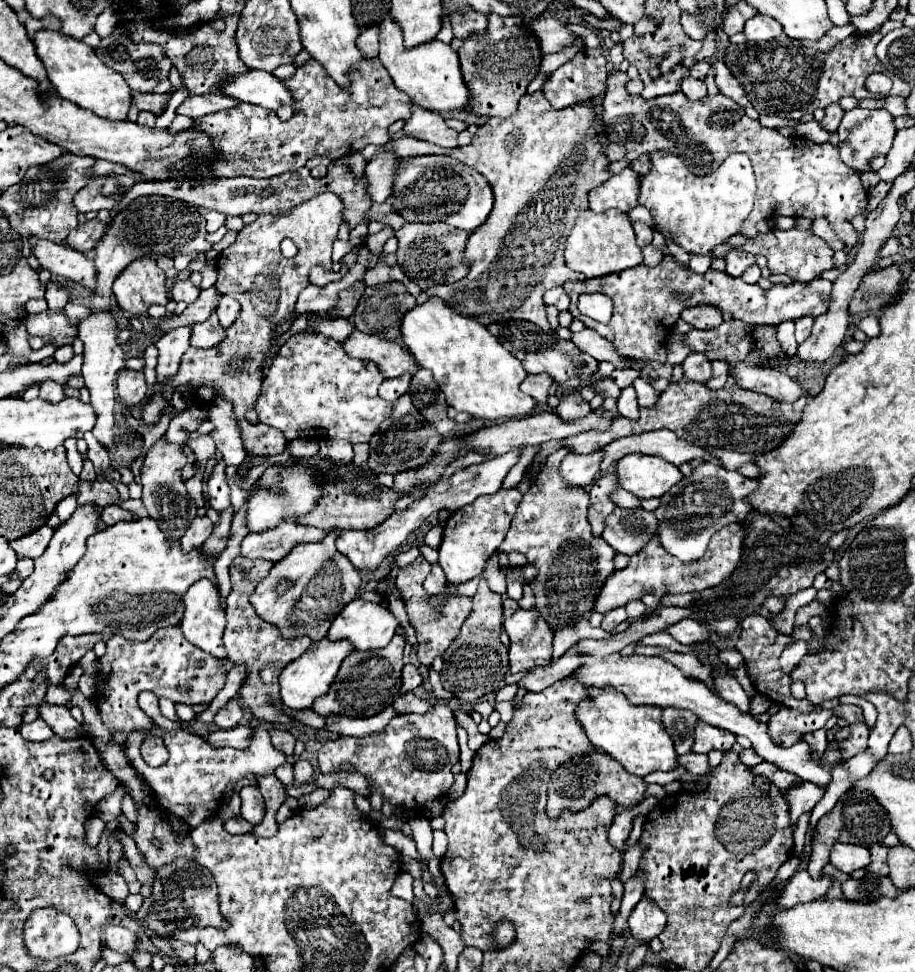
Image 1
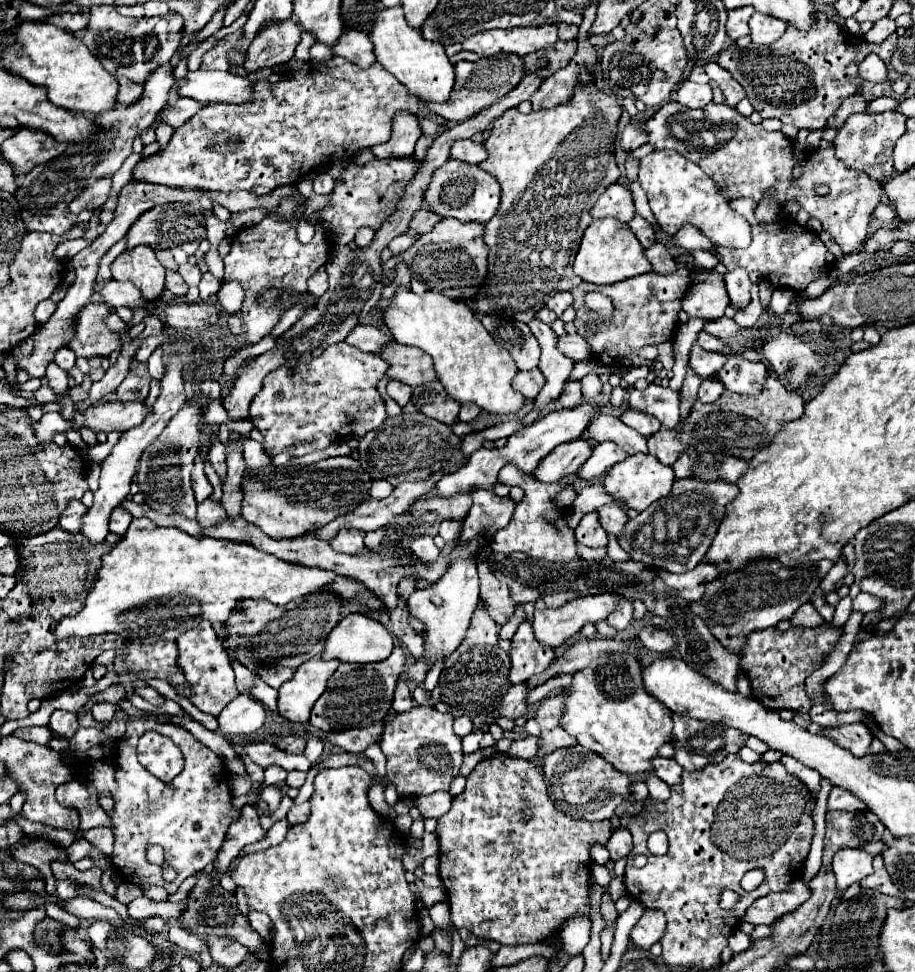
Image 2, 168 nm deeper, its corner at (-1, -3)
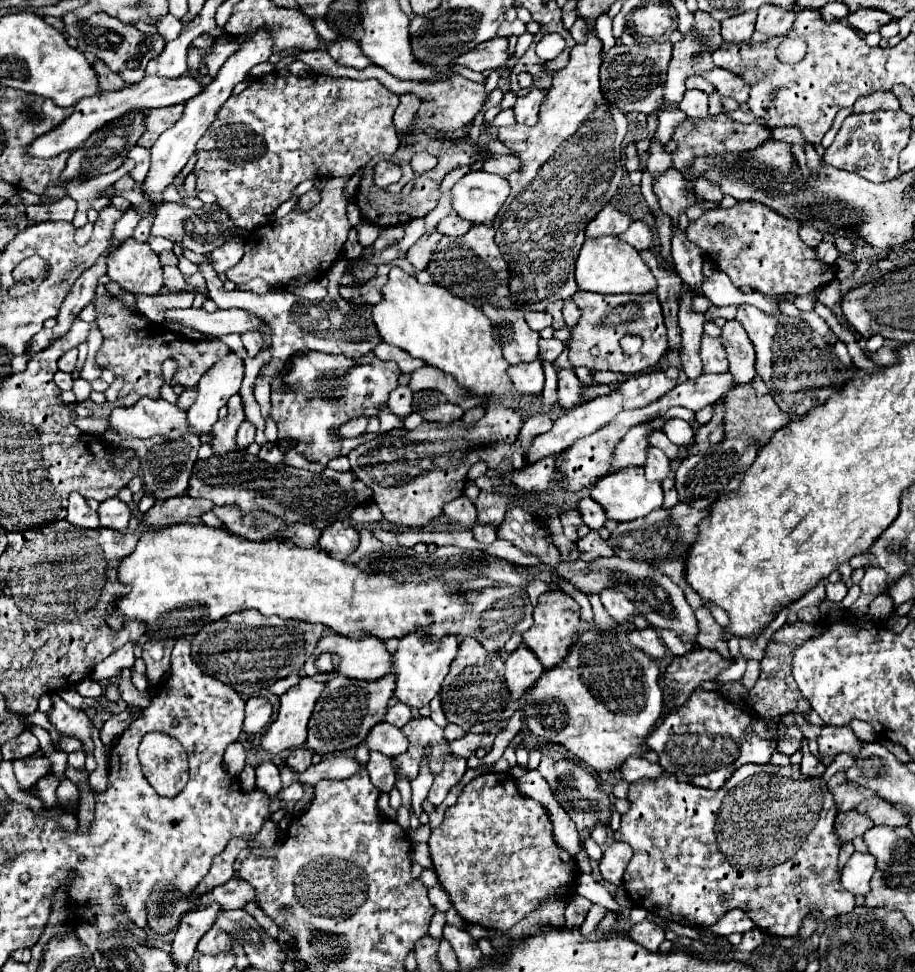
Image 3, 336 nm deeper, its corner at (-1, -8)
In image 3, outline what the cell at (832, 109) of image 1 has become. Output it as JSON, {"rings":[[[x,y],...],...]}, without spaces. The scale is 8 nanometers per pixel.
{"rings":[[[875,92],[869,96],[859,98],[853,104],[853,114],[863,114],[863,112],[879,112],[879,110],[899,110],[899,100],[891,92]]]}

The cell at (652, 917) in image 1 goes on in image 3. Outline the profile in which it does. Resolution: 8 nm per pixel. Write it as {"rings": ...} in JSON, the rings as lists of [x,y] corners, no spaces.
{"rings":[[[639,922],[639,924],[631,926],[629,938],[633,942],[641,944],[643,948],[647,948],[649,952],[657,952],[659,944],[665,940],[665,932],[655,922]]]}

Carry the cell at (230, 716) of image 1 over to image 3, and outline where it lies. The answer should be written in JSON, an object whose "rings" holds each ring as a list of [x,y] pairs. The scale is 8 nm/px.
{"rings":[[[249,698],[245,704],[245,720],[243,720],[243,732],[257,734],[261,732],[271,718],[271,704],[265,698]]]}

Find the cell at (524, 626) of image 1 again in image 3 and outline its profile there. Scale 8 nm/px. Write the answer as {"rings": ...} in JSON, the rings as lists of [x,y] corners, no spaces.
{"rings":[[[521,644],[515,652],[511,652],[505,662],[505,680],[511,692],[511,698],[513,700],[521,698],[525,690],[541,678],[543,672],[545,672],[545,666],[539,662],[535,654],[531,654],[531,650],[525,644]]]}

